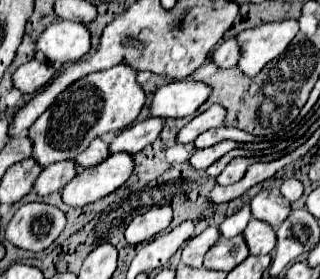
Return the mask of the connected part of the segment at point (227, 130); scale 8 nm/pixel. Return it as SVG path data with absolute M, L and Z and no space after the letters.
M218 127L218 129L210 129L202 135L198 135L194 145L196 145L196 149L206 149L206 147L212 147L212 145L226 141L226 139L242 141L242 143L258 143L260 141L260 137L254 137L254 135L244 133L240 129L234 129L234 127Z

